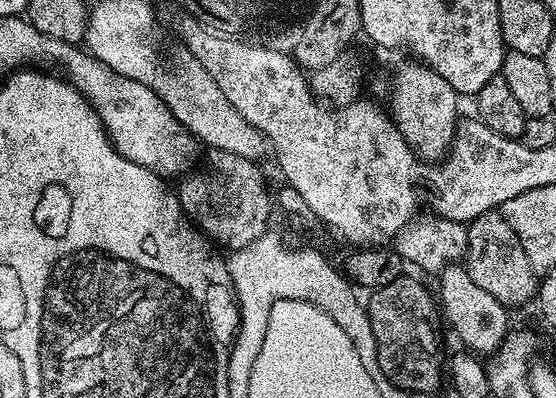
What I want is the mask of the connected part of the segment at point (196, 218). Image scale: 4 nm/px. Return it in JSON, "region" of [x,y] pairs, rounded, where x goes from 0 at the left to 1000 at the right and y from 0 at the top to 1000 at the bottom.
{"region":[[[374,374],[371,389],[374,417],[340,432],[322,457],[320,492],[329,543],[336,553],[340,545],[345,553],[340,558],[390,618],[405,616],[405,628],[457,613],[484,583],[489,525],[493,535],[491,497],[475,477],[469,417],[450,399],[435,399],[435,389],[414,389],[414,379],[397,374]]]}

